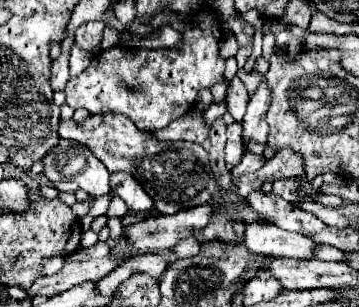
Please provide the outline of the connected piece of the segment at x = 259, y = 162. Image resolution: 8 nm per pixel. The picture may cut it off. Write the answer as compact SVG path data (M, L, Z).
M246 152L246 154L244 154L244 158L242 158L242 162L232 170L232 180L236 182L236 180L238 180L238 176L242 176L242 174L246 174L246 172L256 172L258 168L262 168L262 166L264 166L264 162L266 162L264 154Z

